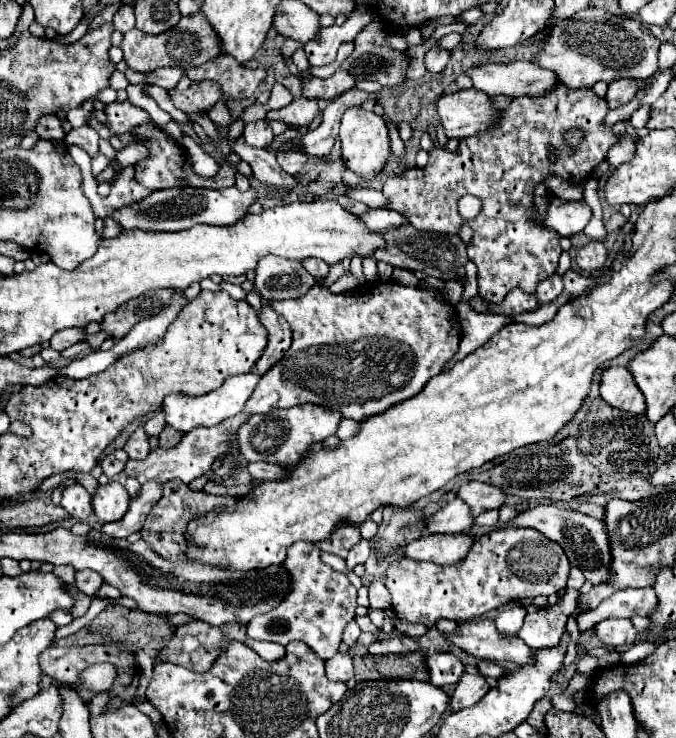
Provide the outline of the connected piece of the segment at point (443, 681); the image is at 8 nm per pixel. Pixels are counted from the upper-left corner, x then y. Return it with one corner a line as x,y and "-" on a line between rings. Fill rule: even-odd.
451,652
431,654
427,658
427,666
429,666
429,674
431,674
431,684
435,684
435,686
457,684
465,672
463,662

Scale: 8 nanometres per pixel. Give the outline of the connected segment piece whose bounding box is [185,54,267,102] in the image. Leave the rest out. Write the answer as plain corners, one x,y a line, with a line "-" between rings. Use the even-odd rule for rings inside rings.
219,54
217,58
209,60
201,66
189,68
185,74
189,80
215,80
215,82
219,82
221,90
223,90
223,98
227,102
231,102
231,100
239,102
239,100
253,96
253,92
263,82
267,72
265,72
265,68
257,68
257,70
243,68
233,58

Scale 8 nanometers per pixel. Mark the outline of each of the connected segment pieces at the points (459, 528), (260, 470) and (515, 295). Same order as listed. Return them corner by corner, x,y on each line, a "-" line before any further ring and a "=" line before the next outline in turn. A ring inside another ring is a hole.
455,498
451,504
441,508
439,512
435,512
427,520
427,532
431,532
431,534
437,534
437,532
457,534
457,532
463,532
463,530
469,532
471,526
473,526
471,510
459,498
=
255,462
255,464
243,464
243,468
249,470
249,474
255,480
273,480
279,478
283,474
283,470
277,464
269,464
269,462
=
511,290
507,298
501,304
493,304
493,312
497,314
521,314
521,312
531,312
539,306
535,294
527,294
523,290

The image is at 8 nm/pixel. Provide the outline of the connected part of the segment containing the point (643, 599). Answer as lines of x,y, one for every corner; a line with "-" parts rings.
627,588
617,590
611,598
605,598
595,610
585,610
575,616
581,632
593,628
605,618
633,618
651,614
657,606
657,596
653,588

